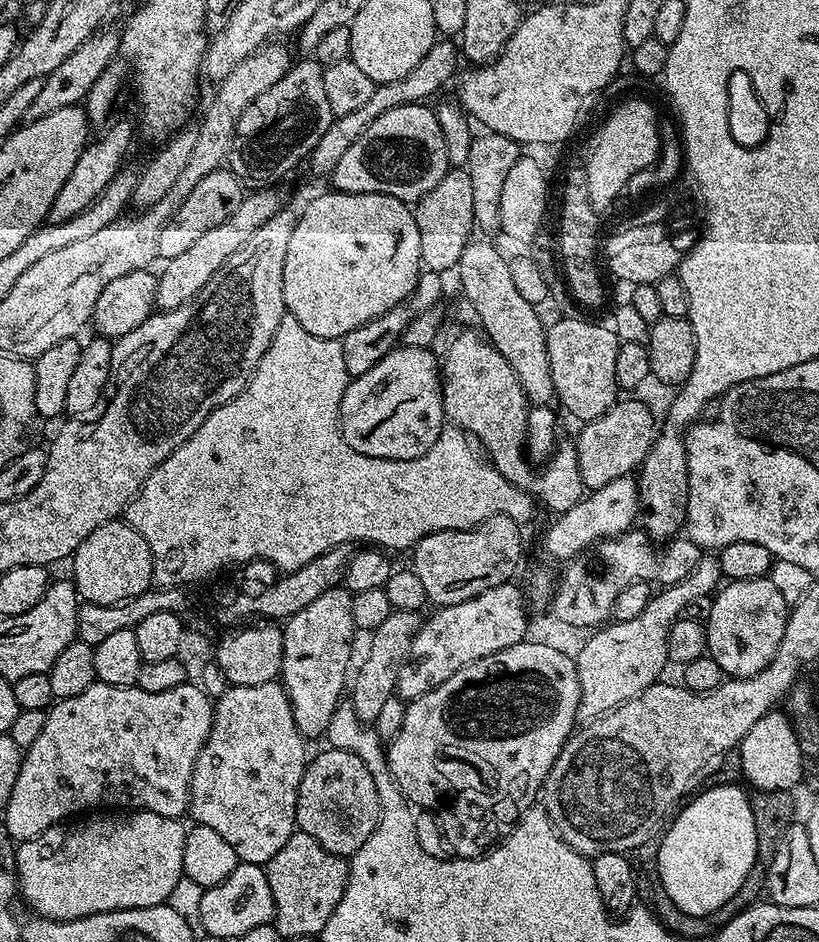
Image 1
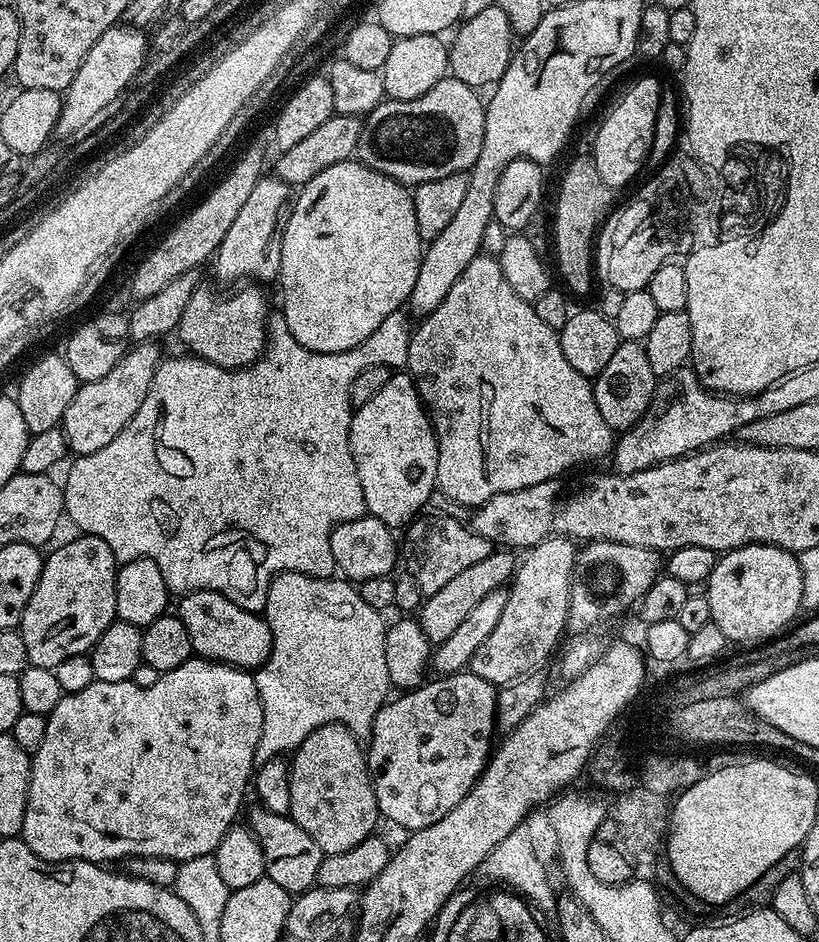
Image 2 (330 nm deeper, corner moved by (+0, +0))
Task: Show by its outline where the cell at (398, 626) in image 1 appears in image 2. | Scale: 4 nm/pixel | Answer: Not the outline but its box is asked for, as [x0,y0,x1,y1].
[418,550,518,645]

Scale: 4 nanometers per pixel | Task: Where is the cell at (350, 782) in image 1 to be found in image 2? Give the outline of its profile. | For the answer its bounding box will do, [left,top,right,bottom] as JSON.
[288,724,381,856]

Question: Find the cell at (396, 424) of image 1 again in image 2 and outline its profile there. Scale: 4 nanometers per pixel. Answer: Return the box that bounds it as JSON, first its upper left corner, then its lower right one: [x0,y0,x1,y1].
[349,374,438,530]

